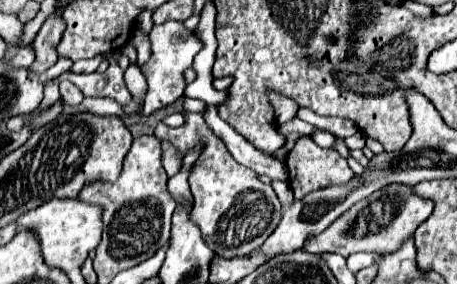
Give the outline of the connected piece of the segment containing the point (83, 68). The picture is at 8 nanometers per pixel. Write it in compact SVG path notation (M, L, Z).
M97 55L92 59L78 60L76 62L73 62L72 66L68 71L72 71L78 74L81 73L91 74L97 70L102 60L103 60L103 55Z

